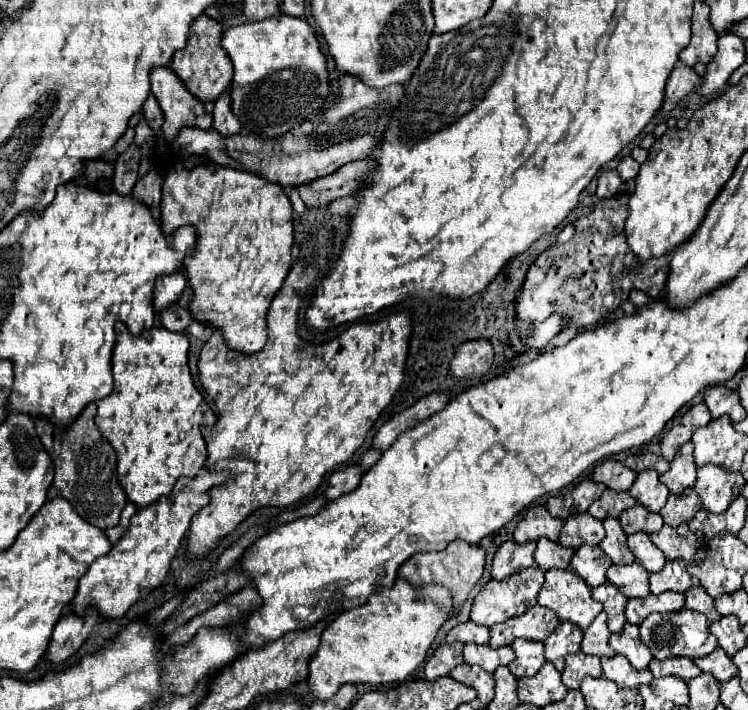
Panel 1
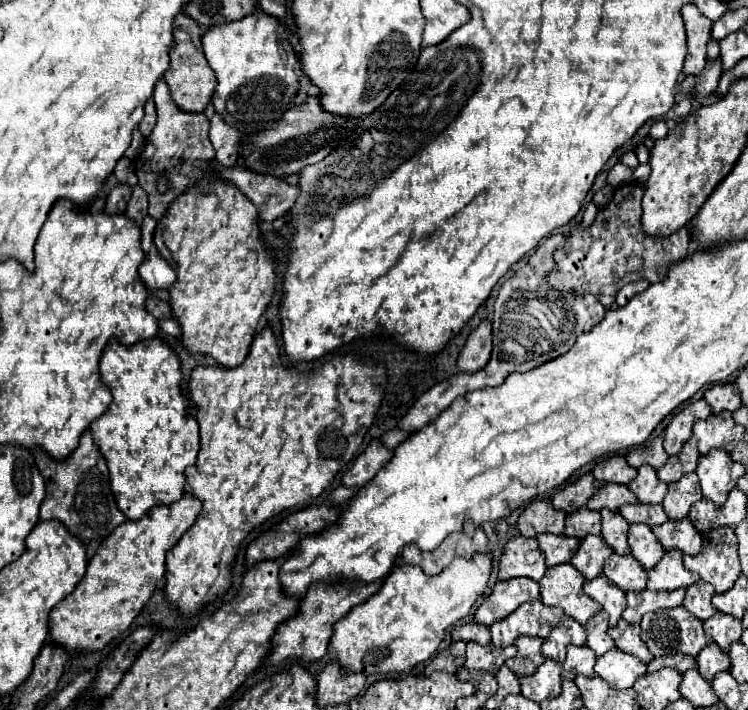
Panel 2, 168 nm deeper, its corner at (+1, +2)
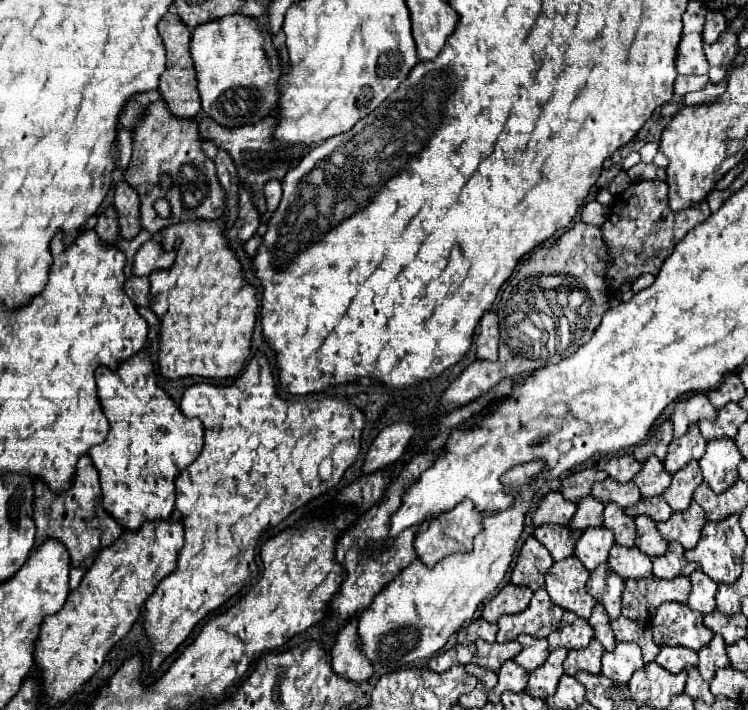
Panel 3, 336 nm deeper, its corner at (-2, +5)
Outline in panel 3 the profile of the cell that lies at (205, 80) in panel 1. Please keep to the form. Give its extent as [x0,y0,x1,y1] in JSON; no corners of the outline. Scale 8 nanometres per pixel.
[159,12,201,118]

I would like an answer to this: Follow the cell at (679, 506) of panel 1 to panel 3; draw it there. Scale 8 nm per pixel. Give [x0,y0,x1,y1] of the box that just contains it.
[665,462,703,512]

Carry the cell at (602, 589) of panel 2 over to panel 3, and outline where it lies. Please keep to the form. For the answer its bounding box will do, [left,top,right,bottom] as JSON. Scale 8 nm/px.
[587,564,625,618]

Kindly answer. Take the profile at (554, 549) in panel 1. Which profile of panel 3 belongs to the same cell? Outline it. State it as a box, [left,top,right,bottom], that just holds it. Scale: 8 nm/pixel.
[533,524,581,560]

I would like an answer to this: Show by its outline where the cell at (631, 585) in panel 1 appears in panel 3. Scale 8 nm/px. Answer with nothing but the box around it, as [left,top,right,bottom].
[609,544,651,580]

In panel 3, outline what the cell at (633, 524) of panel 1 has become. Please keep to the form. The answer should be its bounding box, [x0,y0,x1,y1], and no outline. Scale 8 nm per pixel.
[625,496,673,520]

